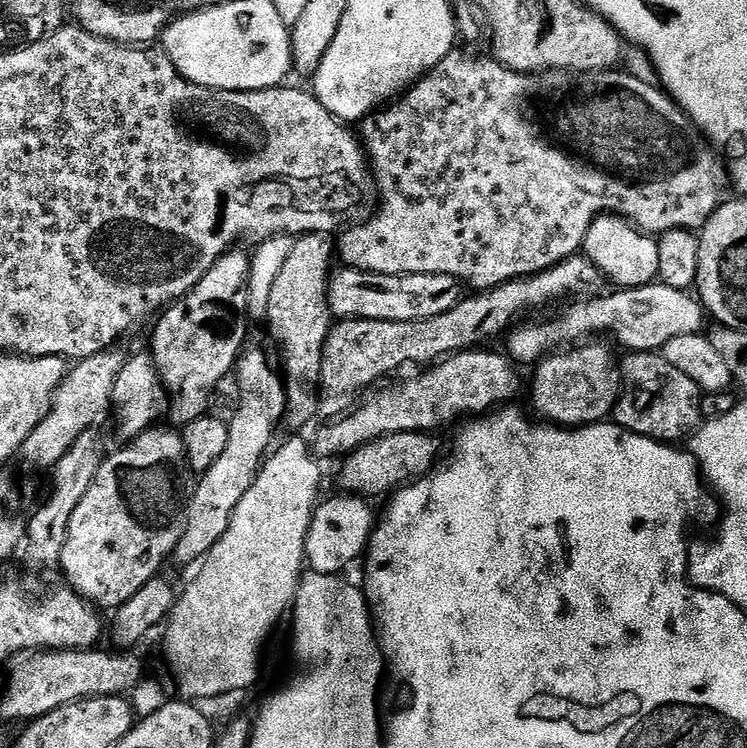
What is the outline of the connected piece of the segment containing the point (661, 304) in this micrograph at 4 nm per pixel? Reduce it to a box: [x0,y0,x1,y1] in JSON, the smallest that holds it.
[507,282,706,365]

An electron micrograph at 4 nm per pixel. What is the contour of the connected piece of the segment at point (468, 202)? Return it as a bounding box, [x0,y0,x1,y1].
[338,54,730,290]

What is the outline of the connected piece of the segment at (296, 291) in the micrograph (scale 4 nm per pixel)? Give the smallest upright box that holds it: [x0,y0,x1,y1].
[268,232,334,424]

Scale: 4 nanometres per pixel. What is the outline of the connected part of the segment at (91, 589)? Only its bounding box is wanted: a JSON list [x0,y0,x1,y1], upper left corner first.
[59,426,194,610]

